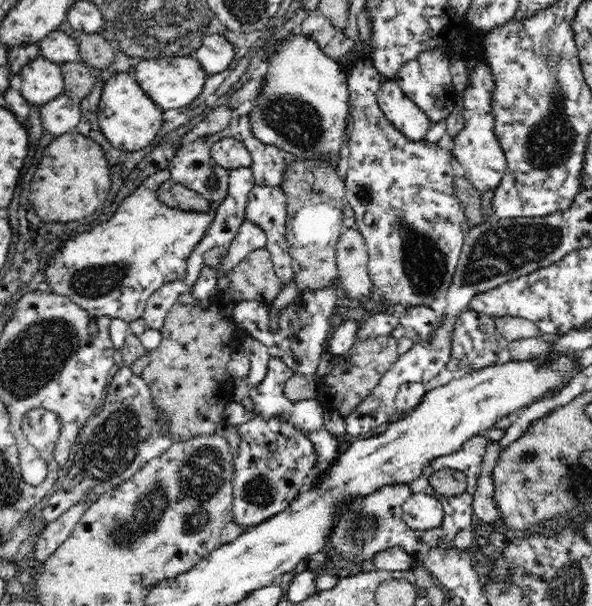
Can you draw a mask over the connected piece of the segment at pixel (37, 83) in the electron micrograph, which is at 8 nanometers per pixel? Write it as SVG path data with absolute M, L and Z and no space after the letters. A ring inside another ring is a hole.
M42 56L28 62L19 72L22 96L38 108L63 94L64 79L60 64Z

